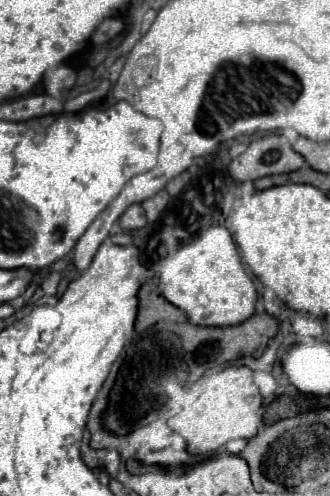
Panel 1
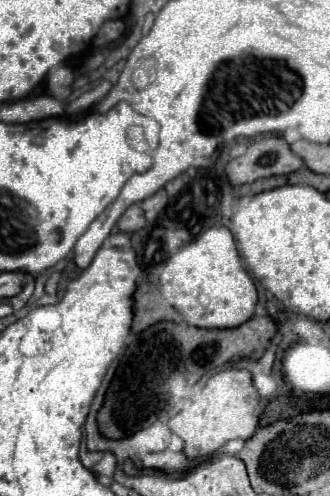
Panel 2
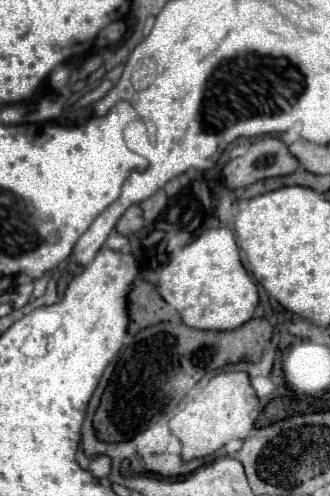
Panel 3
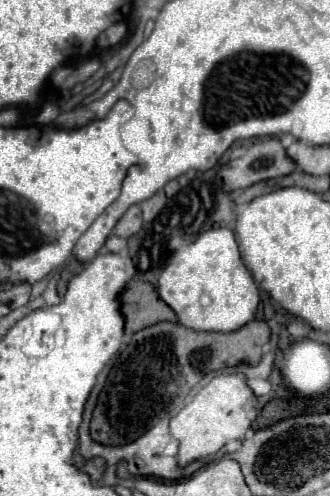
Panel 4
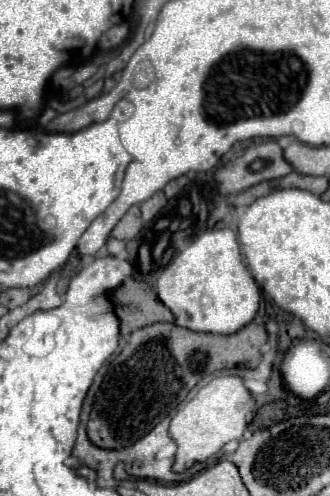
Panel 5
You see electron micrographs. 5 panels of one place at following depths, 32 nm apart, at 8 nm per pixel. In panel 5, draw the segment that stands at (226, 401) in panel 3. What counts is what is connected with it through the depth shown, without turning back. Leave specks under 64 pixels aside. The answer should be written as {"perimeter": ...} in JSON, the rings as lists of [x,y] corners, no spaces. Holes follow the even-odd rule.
{"perimeter":[[[218,376],[202,390],[198,390],[198,394],[184,408],[180,408],[170,422],[170,436],[178,446],[172,470],[182,474],[196,462],[204,462],[214,456],[226,442],[238,440],[248,426],[252,408],[254,398],[238,376]]]}

